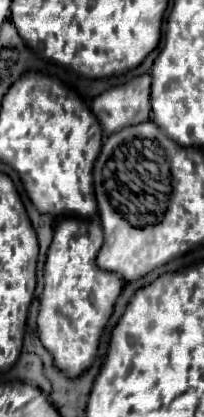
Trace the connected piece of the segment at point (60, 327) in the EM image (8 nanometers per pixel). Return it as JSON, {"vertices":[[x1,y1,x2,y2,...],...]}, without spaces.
{"vertices":[[65,218,57,224,51,248,47,252,45,288,37,318,39,338,55,358,55,366,71,378,79,376,91,366,101,330,105,328,113,312,113,304,123,288,123,278,119,274,101,270,97,266,95,258,101,244,103,230,99,220]]}

